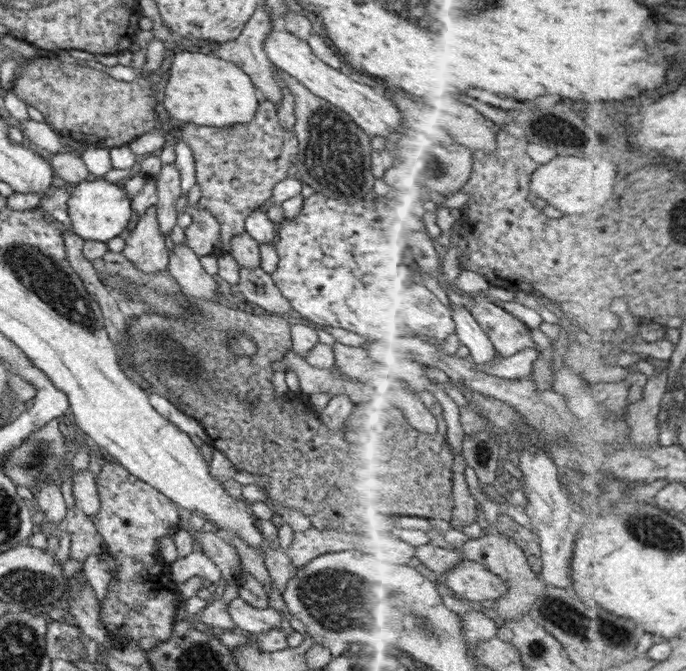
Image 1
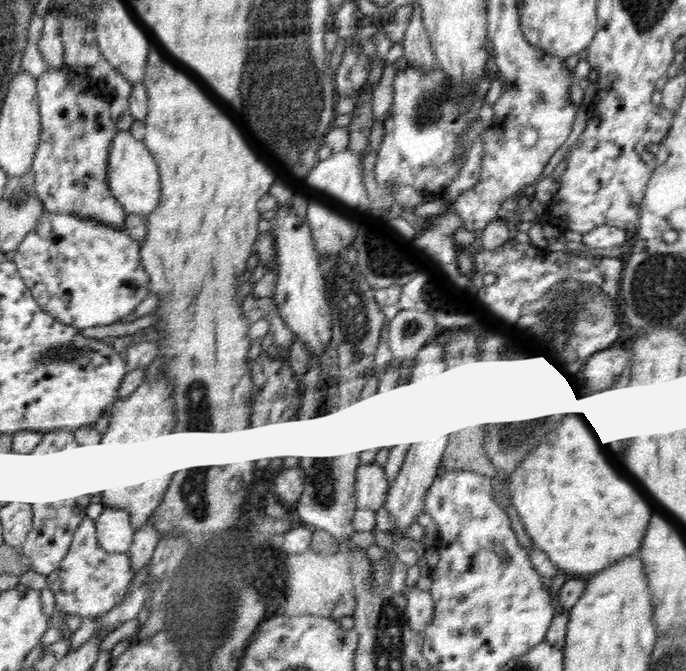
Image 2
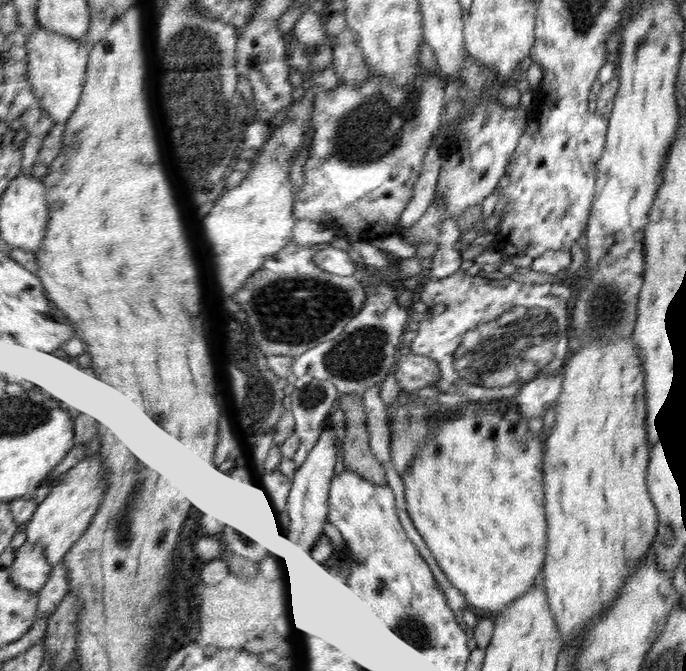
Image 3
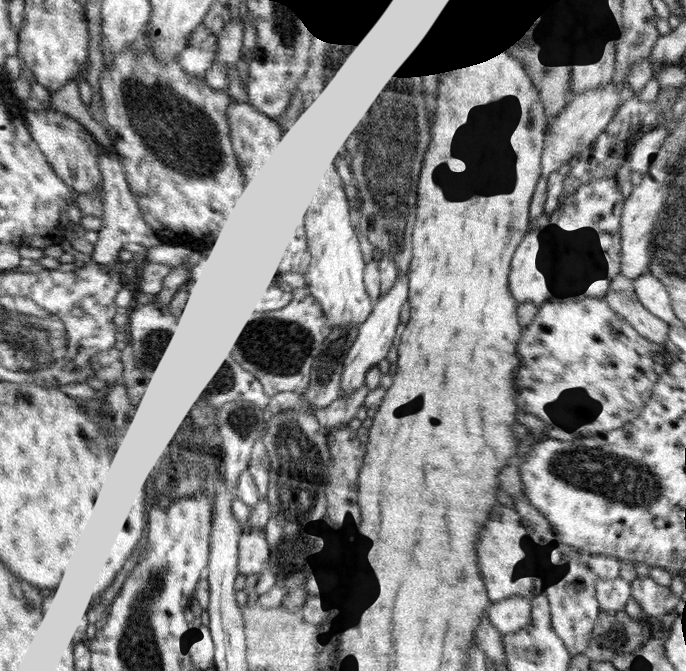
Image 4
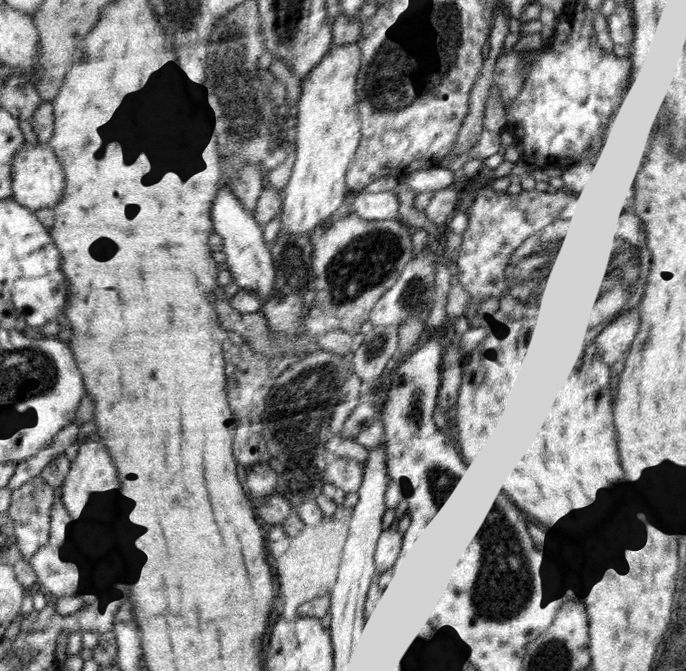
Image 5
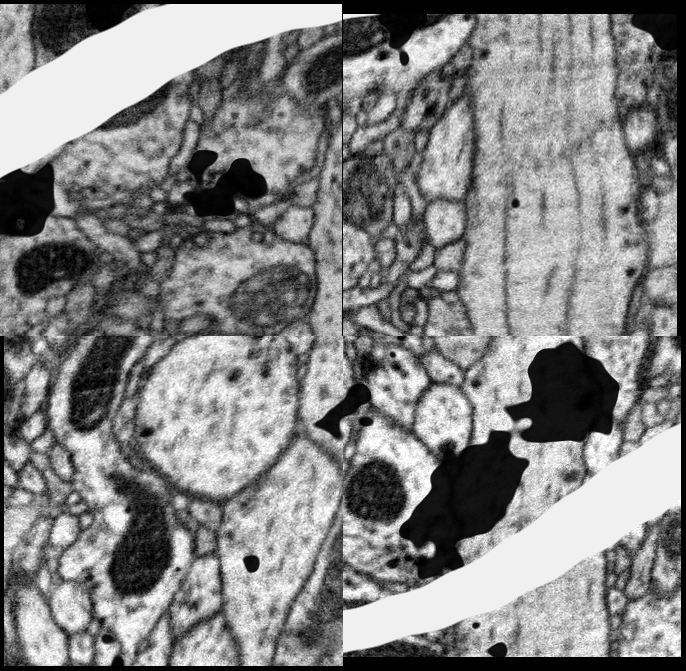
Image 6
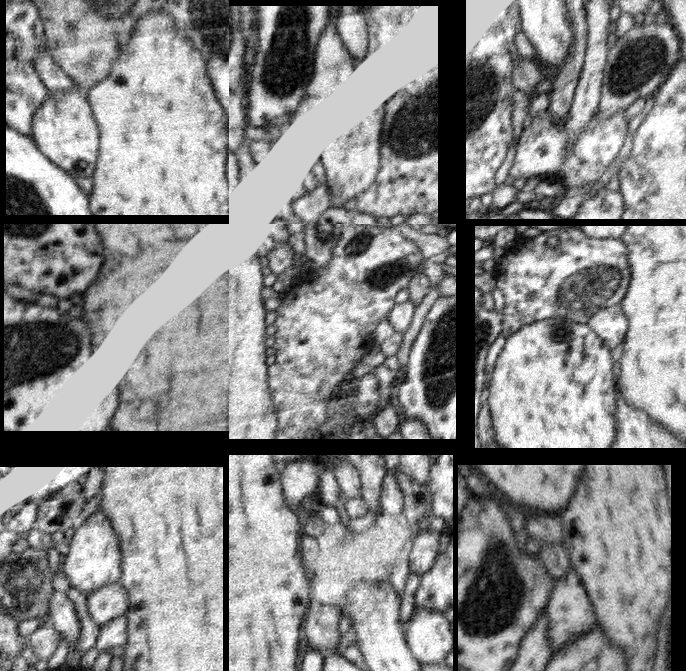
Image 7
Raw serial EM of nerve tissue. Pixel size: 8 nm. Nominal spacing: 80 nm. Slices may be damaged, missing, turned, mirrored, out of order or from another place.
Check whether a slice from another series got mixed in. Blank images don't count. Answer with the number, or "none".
1

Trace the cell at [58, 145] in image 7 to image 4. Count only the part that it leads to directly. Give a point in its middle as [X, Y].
[529, 274]

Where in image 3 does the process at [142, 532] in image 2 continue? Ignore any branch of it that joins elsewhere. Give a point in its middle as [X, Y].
[54, 591]

